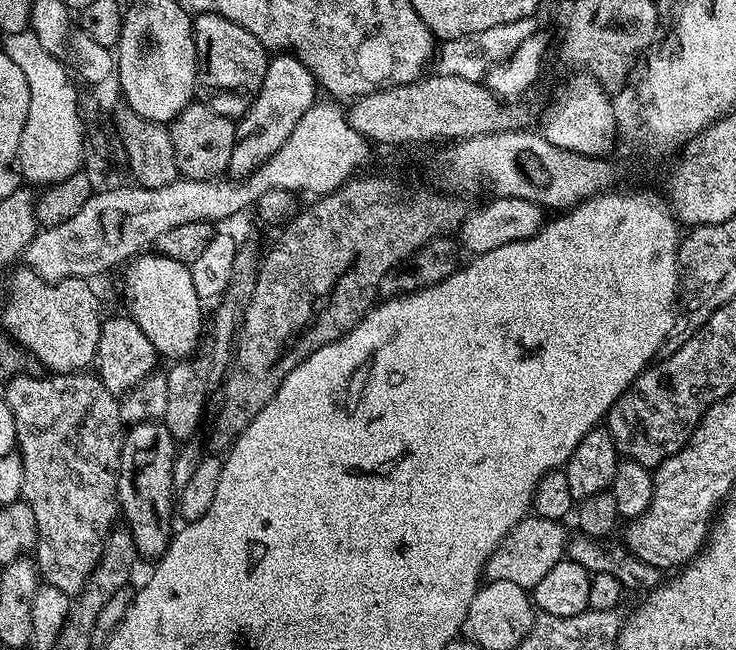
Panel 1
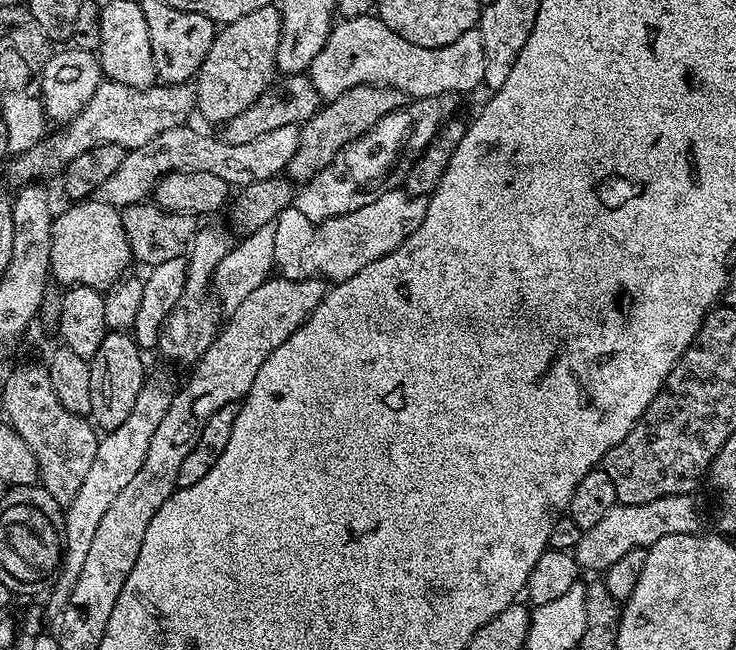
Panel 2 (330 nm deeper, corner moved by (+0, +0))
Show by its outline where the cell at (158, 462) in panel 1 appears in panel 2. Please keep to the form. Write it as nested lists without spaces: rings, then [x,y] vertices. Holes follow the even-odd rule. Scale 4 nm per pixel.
[[[109,330],[102,338],[102,346],[92,355],[90,370],[90,413],[97,429],[105,433],[113,432],[134,410],[138,394],[144,389],[144,360],[142,350],[136,345],[131,335],[124,330]],[[104,428],[104,429],[103,429]]]

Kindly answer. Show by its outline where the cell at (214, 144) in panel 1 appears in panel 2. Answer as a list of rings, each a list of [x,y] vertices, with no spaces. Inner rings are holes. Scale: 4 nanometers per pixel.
[[[275,3],[223,25],[210,46],[210,54],[206,54],[194,77],[198,116],[200,112],[202,119],[222,126],[234,118],[234,114],[242,114],[246,106],[252,106],[277,75],[276,55],[281,34],[282,18]]]

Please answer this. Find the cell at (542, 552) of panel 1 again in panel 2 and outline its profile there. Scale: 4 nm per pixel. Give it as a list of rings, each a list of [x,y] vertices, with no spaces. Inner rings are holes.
[[[695,495],[667,496],[658,498],[654,502],[645,504],[621,504],[616,503],[603,517],[602,522],[595,526],[583,529],[578,538],[578,546],[574,550],[576,561],[580,563],[585,573],[596,572],[602,574],[618,558],[622,558],[630,552],[647,550],[652,547],[658,538],[666,534],[690,534],[699,533],[700,508],[696,505]]]

